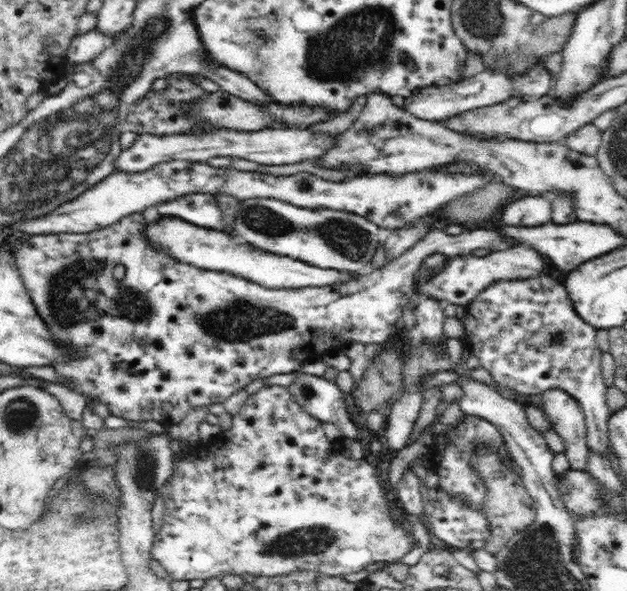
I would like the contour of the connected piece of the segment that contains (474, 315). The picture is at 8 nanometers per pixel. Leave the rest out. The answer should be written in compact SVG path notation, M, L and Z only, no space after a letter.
M547 274L527 279L500 279L484 288L464 307L467 318L461 322L461 326L466 347L479 359L480 366L492 375L494 381L514 389L520 396L552 389L562 389L571 394L585 415L588 446L596 454L609 458L608 420L611 414L606 404L608 387L603 378L603 353L596 340L597 329L576 314L564 285Z

